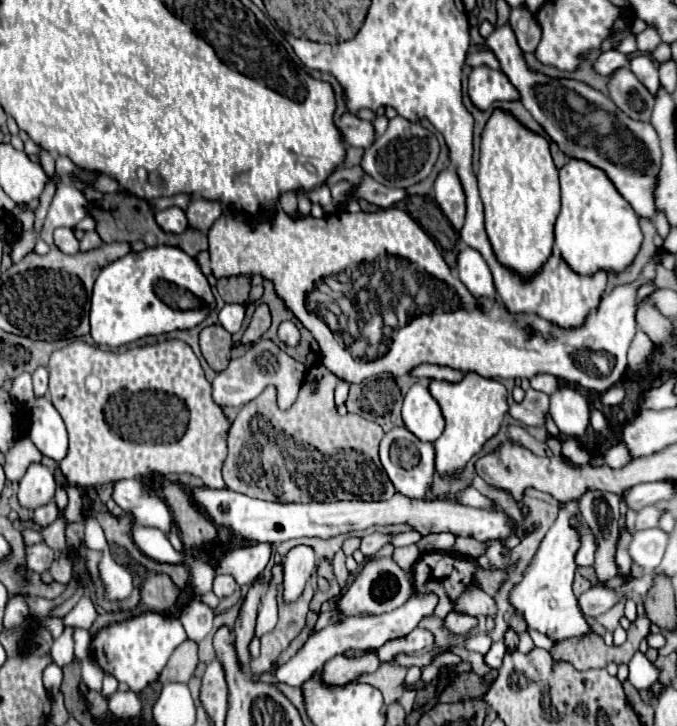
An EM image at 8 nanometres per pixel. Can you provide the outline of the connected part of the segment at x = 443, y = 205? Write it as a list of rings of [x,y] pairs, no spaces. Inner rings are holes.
[[[453,166],[445,168],[434,182],[434,200],[459,232],[465,222],[465,192]]]

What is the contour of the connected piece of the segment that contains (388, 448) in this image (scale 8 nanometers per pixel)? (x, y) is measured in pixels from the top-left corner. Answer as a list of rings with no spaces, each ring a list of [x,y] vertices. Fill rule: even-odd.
[[[405,426],[393,428],[387,432],[381,440],[381,464],[387,470],[389,480],[403,496],[415,496],[415,498],[431,498],[431,484],[433,484],[433,444],[419,440],[415,434],[411,434]]]

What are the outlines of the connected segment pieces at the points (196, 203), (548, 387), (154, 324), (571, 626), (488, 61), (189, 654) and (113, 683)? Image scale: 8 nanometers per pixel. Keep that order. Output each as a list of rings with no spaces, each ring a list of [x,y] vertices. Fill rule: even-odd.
[[[193,196],[185,214],[189,218],[189,226],[195,228],[195,230],[201,230],[201,232],[207,232],[215,220],[221,216],[221,204],[219,202],[209,202],[209,200],[203,200],[199,196]]]
[[[537,374],[531,378],[531,388],[545,394],[553,394],[557,390],[557,380],[549,374]]]
[[[157,246],[157,248],[147,248],[143,252],[131,252],[119,260],[115,260],[113,264],[105,266],[101,270],[101,274],[95,280],[95,288],[93,288],[93,296],[91,296],[91,336],[93,342],[99,346],[123,346],[129,344],[133,340],[139,340],[143,336],[157,336],[157,334],[167,334],[173,330],[185,330],[185,328],[193,328],[199,322],[203,322],[207,318],[207,314],[211,312],[211,308],[215,308],[215,298],[211,294],[211,288],[207,284],[207,278],[201,274],[199,264],[195,262],[195,258],[187,256],[183,250],[175,248],[175,246]],[[125,276],[131,276],[131,286],[129,288],[121,288],[119,284],[125,284]],[[167,286],[175,286],[179,290],[185,290],[189,294],[193,294],[195,306],[191,308],[179,308],[179,306],[171,306],[161,294]]]
[[[577,502],[561,504],[559,518],[545,534],[539,550],[535,552],[527,570],[523,572],[521,582],[517,586],[513,586],[513,590],[509,592],[509,604],[513,606],[513,610],[517,614],[521,614],[525,618],[527,628],[541,632],[555,642],[589,634],[589,626],[587,626],[585,618],[581,616],[577,598],[571,590],[573,574],[575,574],[575,566],[577,566],[573,560],[573,552],[577,550],[577,532],[573,532],[573,528],[569,528],[569,520],[573,516],[579,516]]]
[[[483,48],[479,52],[469,54],[467,56],[467,64],[469,66],[487,66],[487,68],[493,68],[493,70],[499,68],[499,60],[497,60],[497,56],[489,48]]]
[[[187,640],[171,654],[167,666],[163,668],[163,672],[159,676],[159,682],[161,684],[169,684],[169,682],[187,684],[197,668],[197,662],[199,662],[197,660],[197,644],[193,640]]]
[[[105,674],[103,676],[103,686],[101,686],[101,694],[103,694],[103,698],[109,698],[109,696],[113,696],[115,692],[117,692],[117,680],[111,676],[111,674]]]

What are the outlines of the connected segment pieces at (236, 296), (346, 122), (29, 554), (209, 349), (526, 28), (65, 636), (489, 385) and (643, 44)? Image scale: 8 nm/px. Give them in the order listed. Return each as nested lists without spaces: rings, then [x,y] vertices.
[[[233,276],[229,280],[217,280],[215,284],[219,296],[225,302],[239,302],[239,304],[247,304],[247,296],[251,290],[251,284],[245,276]]]
[[[343,114],[341,120],[337,122],[339,132],[343,134],[343,140],[349,146],[357,148],[369,148],[375,142],[375,128],[371,122],[357,118],[355,114]]]
[[[45,544],[25,546],[25,562],[27,562],[27,568],[29,570],[43,572],[53,562],[53,550],[49,546],[45,546]]]
[[[199,334],[199,346],[203,358],[215,372],[229,364],[229,352],[233,348],[231,340],[219,338],[219,334]]]
[[[513,8],[509,23],[515,32],[517,44],[519,44],[521,52],[525,52],[525,54],[533,52],[537,48],[539,40],[541,40],[541,28],[537,28],[535,16],[529,10]]]
[[[65,628],[63,634],[53,642],[51,648],[51,658],[55,660],[57,666],[67,666],[73,662],[73,628]]]
[[[467,372],[459,384],[445,384],[439,380],[431,380],[429,390],[433,398],[439,402],[445,416],[445,430],[435,440],[437,452],[437,472],[443,476],[459,476],[467,462],[481,452],[487,440],[491,440],[505,418],[507,412],[507,390],[503,384]]]
[[[647,28],[643,34],[639,34],[639,40],[637,40],[639,52],[651,54],[659,44],[661,44],[661,38],[657,36],[657,32],[653,28]]]

